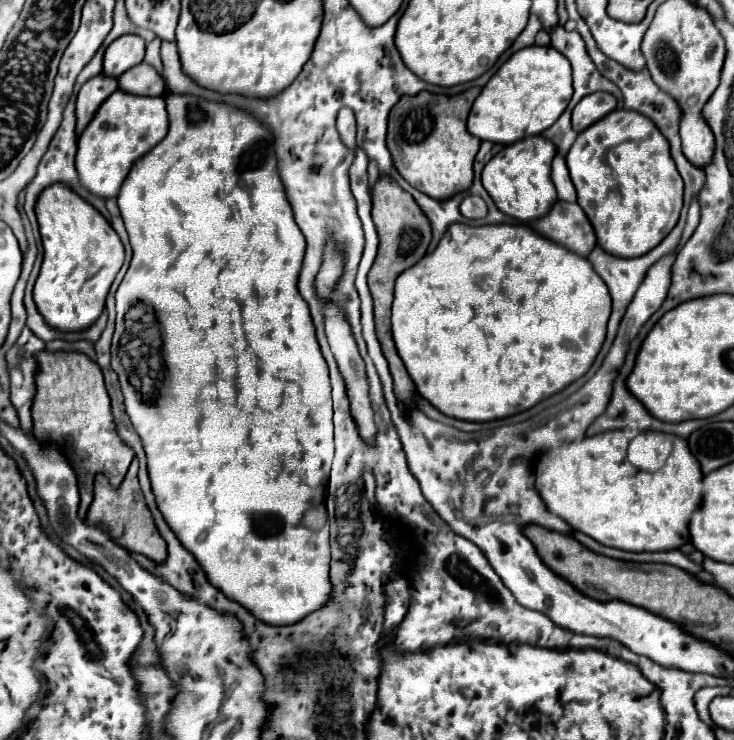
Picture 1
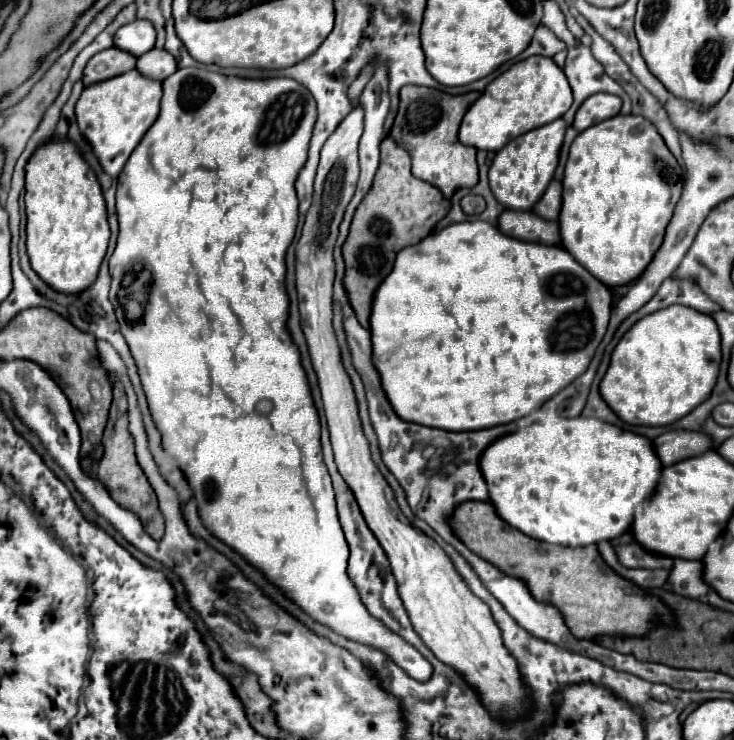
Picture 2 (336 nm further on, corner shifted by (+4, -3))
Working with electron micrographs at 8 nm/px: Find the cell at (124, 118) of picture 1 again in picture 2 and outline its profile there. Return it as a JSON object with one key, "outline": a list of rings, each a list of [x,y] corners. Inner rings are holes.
{"outline":[[[130,70],[112,80],[86,86],[80,100],[76,102],[76,120],[82,136],[90,142],[94,156],[98,158],[104,172],[116,178],[136,144],[154,124],[160,112],[162,84],[140,76],[138,70]]]}

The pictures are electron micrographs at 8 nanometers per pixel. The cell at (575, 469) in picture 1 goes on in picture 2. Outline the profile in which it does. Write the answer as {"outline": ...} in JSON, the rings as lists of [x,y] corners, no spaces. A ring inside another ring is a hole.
{"outline":[[[560,418],[554,422],[534,422],[526,428],[520,428],[512,434],[506,434],[502,438],[498,438],[494,442],[494,446],[488,446],[488,450],[484,450],[482,458],[480,458],[480,470],[484,474],[484,480],[488,484],[488,492],[490,492],[490,500],[496,506],[496,510],[500,512],[500,518],[504,518],[506,522],[510,522],[510,526],[514,526],[516,530],[528,534],[534,540],[542,540],[542,542],[550,542],[550,544],[560,544],[560,546],[588,546],[588,544],[598,544],[598,542],[608,542],[614,540],[618,536],[622,536],[624,532],[630,530],[632,526],[632,514],[644,504],[648,502],[648,498],[652,498],[652,490],[656,490],[656,482],[660,482],[660,458],[656,458],[656,454],[652,454],[652,442],[646,436],[622,430],[614,424],[608,422],[600,422],[596,418]]]}

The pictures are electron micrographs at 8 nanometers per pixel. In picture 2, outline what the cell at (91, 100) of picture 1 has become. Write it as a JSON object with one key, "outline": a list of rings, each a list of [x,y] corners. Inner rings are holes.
{"outline":[[[102,50],[96,56],[92,56],[84,68],[84,86],[110,80],[114,76],[120,76],[136,66],[136,58],[124,50]]]}

